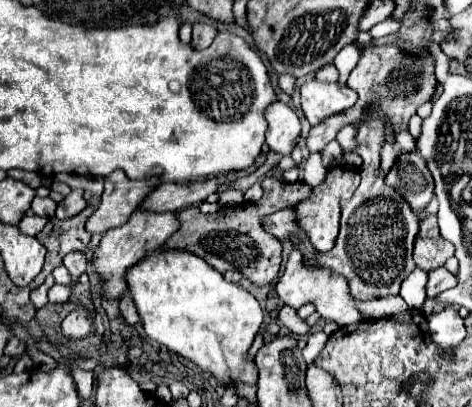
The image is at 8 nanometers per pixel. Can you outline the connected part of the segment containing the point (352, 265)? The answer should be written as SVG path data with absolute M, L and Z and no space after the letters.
M376 98L366 106L364 118L356 126L356 142L358 146L354 152L364 160L360 170L362 182L354 196L348 202L342 202L336 246L330 252L308 256L308 262L342 274L356 300L372 300L386 294L398 294L402 280L414 268L412 248L418 232L418 216L396 190L386 186L384 174L380 172L380 148L386 142L386 122Z

